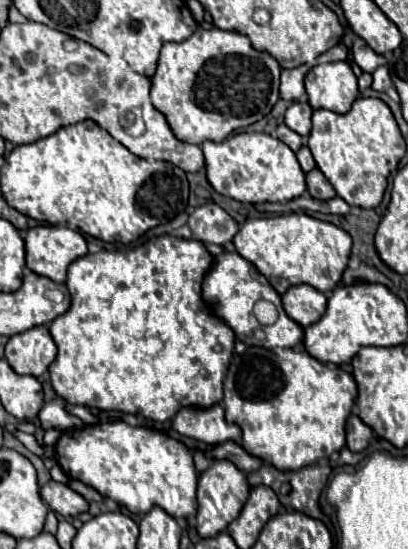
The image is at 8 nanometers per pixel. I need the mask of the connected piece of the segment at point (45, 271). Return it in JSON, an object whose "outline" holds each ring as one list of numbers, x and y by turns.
{"outline":[[39,225,25,237,27,267,55,283,65,283,71,261,87,255,87,243,79,231,57,225]]}

